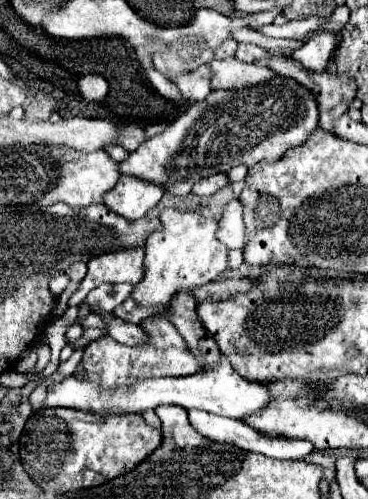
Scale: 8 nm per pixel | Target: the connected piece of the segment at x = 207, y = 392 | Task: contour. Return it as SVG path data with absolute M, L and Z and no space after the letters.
M221 357L221 363L217 371L207 371L205 375L183 375L183 377L163 377L163 379L145 379L137 381L133 387L109 391L103 387L97 387L89 381L75 379L73 375L65 377L61 383L53 383L47 389L45 407L77 407L83 411L101 411L101 415L123 415L123 413L141 413L145 409L155 409L159 405L179 405L185 409L203 409L215 415L231 417L231 419L247 419L253 413L267 407L271 401L271 393L261 383L249 383L241 379L225 363L225 357Z

